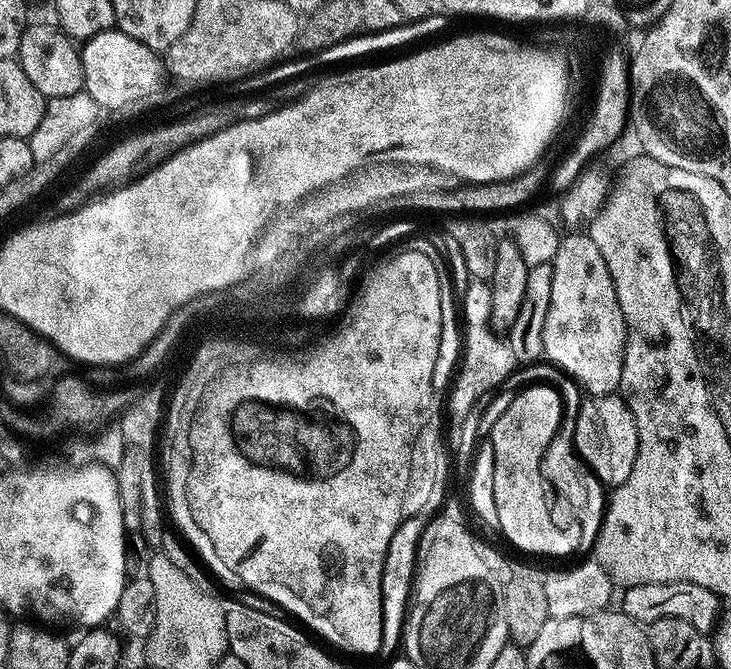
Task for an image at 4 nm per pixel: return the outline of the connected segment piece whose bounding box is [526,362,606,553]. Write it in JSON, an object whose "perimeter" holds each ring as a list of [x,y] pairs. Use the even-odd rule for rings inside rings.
{"perimeter":[[[532,362],[527,365],[528,384],[550,384],[560,394],[560,402],[564,406],[564,415],[560,417],[560,425],[550,438],[550,446],[546,446],[546,454],[542,458],[540,469],[544,472],[547,487],[553,493],[556,492],[572,507],[576,520],[580,523],[580,548],[584,552],[592,552],[596,546],[596,539],[600,533],[600,523],[604,520],[606,507],[605,481],[597,476],[593,469],[589,468],[587,459],[576,453],[576,419],[581,419],[582,404],[580,408],[580,396],[582,389],[567,372],[553,366],[548,362]]]}

